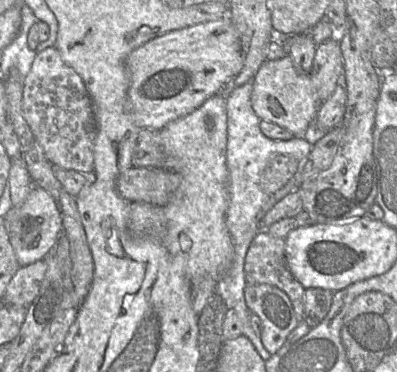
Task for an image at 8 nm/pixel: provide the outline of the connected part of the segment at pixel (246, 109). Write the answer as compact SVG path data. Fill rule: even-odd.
M250 80L241 86L233 88L227 96L227 135L228 135L228 140L227 140L227 150L226 150L226 164L227 164L227 168L229 170L229 202L228 202L227 212L226 212L226 225L227 225L229 234L231 236L233 242L236 242L238 237L244 237L244 234L247 232L247 230L249 229L251 224L259 224L259 229L260 229L261 219L263 218L265 213L267 211L269 211L275 205L274 197L269 196L260 187L260 176L261 176L261 173L262 173L263 169L265 168L267 162L272 157L274 157L278 154L292 156L300 162L301 160L308 157L308 155L312 149L312 145L305 139L304 136L294 136L290 140L274 140L274 139L271 139L271 138L268 138L267 136L265 136L262 133L260 126L259 126L260 118L256 115L256 113L254 112L254 110L252 108L252 105L251 105L252 90L253 90L253 80Z

